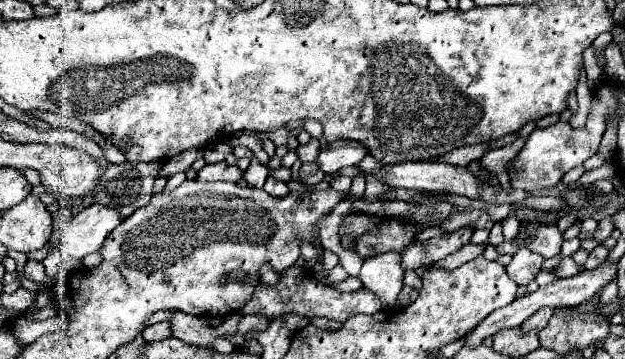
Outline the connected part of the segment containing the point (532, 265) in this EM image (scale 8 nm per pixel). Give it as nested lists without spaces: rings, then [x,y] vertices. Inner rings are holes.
[[[518,233],[516,239],[518,239],[518,251],[512,255],[512,261],[506,265],[506,273],[518,285],[528,285],[538,275],[542,261],[540,261],[540,255],[532,253],[526,247],[522,233]]]

